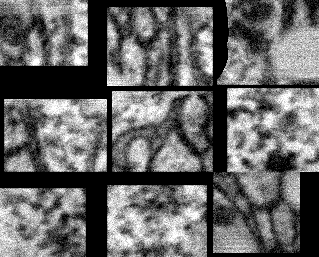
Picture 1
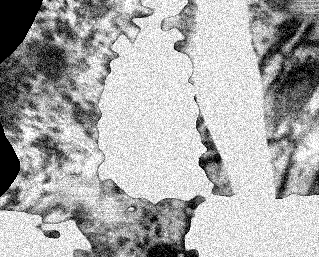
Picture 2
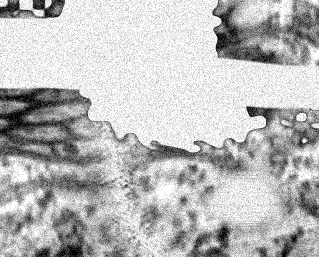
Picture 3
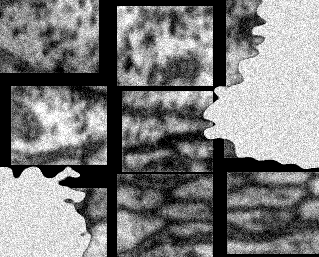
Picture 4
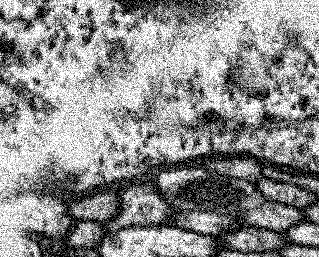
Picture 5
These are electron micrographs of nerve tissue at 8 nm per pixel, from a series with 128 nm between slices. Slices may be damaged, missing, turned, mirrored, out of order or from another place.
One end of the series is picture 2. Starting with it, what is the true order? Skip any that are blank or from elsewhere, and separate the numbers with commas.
2, 5, 3, 4, 1

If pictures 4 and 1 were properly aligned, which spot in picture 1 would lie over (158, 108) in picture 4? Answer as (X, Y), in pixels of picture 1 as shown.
(74, 28)

